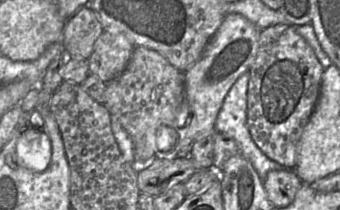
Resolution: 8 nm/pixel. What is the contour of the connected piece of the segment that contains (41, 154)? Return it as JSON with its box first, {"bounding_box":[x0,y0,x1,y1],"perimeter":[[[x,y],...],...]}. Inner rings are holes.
{"bounding_box":[16,127,51,172],"perimeter":[[[37,127],[25,129],[16,146],[17,163],[30,171],[44,172],[51,162],[51,141]]]}

